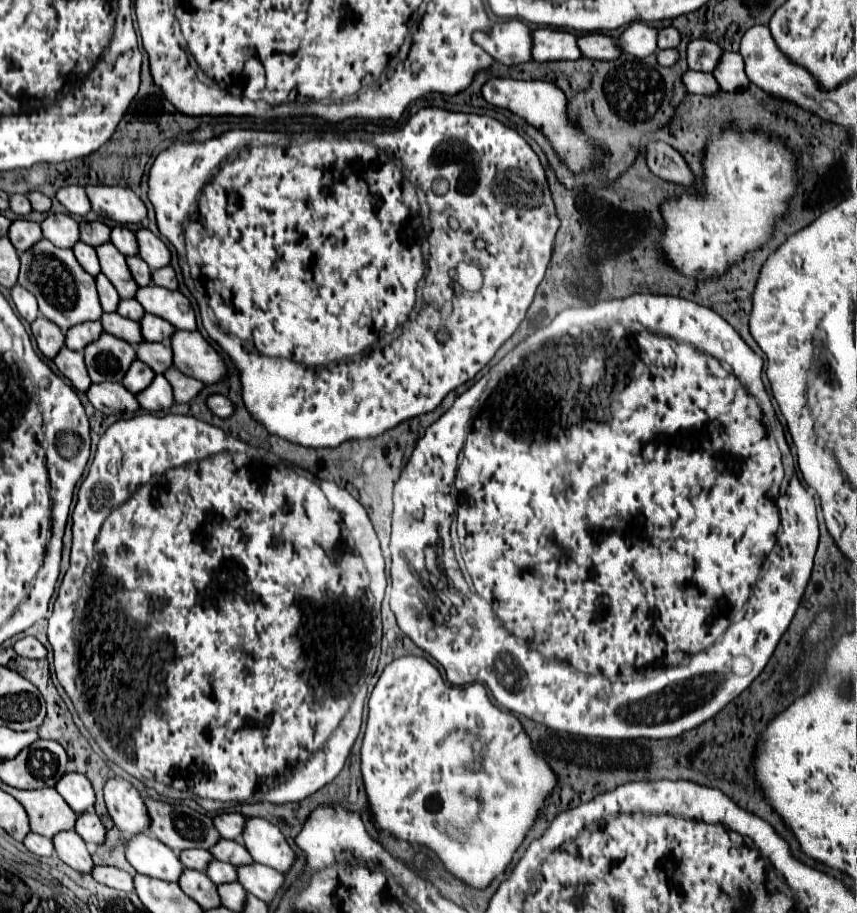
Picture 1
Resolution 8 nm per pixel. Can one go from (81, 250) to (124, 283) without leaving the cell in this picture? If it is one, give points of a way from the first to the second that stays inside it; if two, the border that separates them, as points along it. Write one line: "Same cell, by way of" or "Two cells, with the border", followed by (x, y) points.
Two cells, with the border (96, 248), (97, 255), (100, 261), (101, 272)

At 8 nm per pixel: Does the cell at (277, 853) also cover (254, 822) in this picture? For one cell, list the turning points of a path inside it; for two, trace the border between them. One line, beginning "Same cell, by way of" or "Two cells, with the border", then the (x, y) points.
Same cell, by way of (264, 839)

